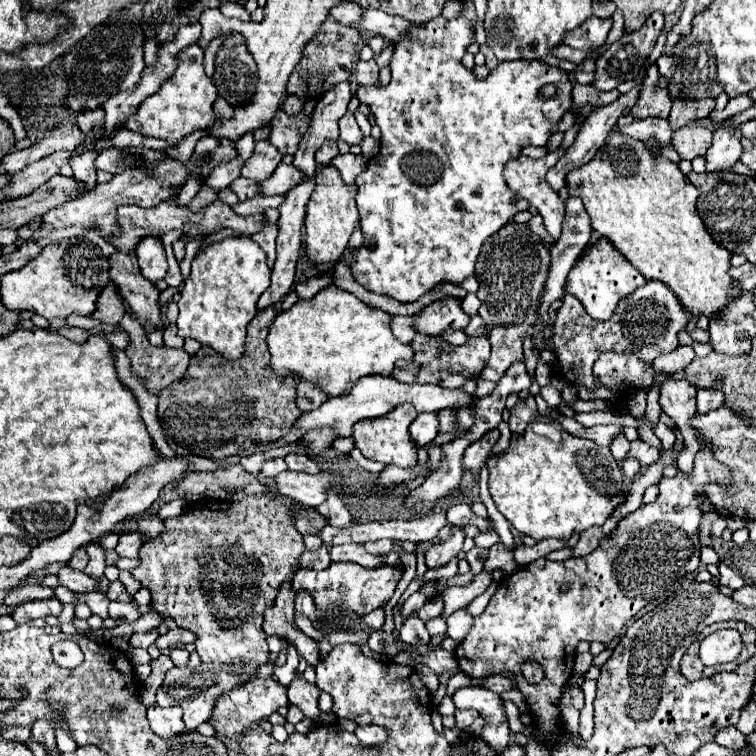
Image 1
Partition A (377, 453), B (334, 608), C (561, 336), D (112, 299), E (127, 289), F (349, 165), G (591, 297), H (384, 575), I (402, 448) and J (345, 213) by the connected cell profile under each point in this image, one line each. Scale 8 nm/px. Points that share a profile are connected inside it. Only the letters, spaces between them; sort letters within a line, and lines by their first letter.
A I
B H
C
D
E
F
G
J

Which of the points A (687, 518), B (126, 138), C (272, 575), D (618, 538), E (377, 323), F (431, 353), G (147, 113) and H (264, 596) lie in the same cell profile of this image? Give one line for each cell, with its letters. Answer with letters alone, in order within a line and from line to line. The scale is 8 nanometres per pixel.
A D
B
C H
E
F
G

